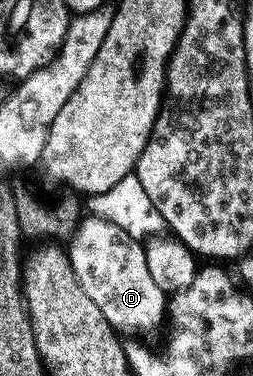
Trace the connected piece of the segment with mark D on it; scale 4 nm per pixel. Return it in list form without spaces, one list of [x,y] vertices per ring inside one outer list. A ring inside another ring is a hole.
[[[94,216],[80,217],[74,230],[69,245],[71,267],[81,288],[85,288],[85,296],[101,308],[107,323],[124,332],[149,330],[161,322],[165,316],[165,292],[153,284],[143,246],[137,239],[117,228],[117,224]]]

